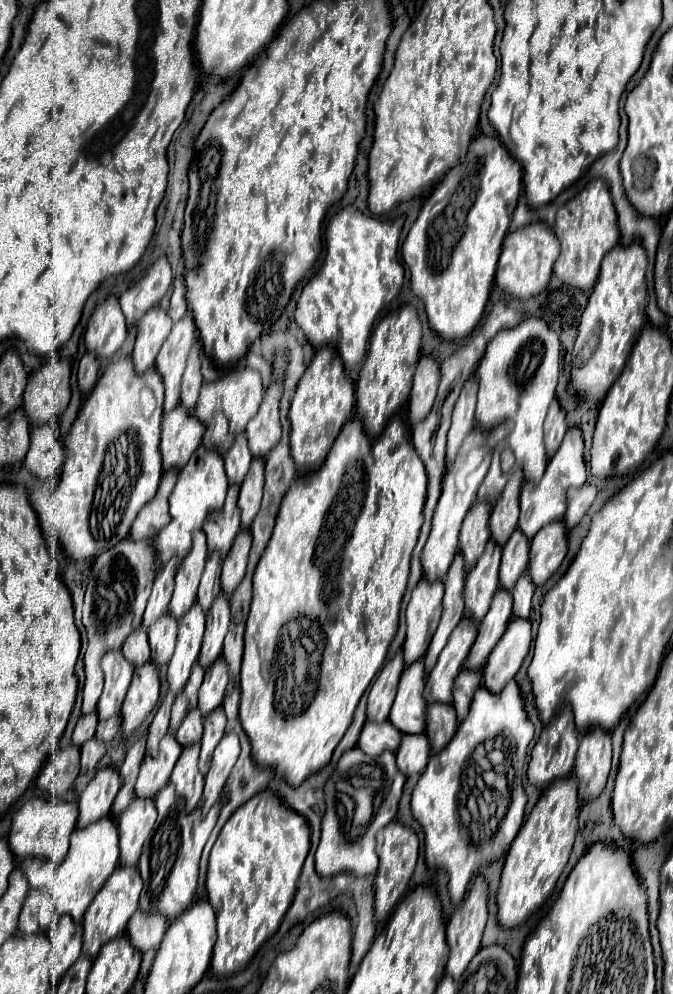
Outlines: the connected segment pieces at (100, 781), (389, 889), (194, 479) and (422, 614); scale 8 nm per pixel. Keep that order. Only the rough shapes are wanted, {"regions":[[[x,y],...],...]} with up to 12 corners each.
{"regions":[[[100,769],[80,795],[78,827],[112,813],[122,777]],[[394,819],[378,831],[374,911],[386,923],[414,873],[418,837]],[[200,445],[178,473],[172,521],[154,539],[158,567],[190,551],[220,511],[222,455]],[[424,577],[406,607],[406,665],[424,657],[440,621],[442,581]]]}

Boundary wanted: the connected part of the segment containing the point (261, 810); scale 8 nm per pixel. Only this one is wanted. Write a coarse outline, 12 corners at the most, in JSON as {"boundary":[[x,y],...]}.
{"boundary":[[260,791],[208,859],[210,971],[276,933],[310,849],[304,815]]}

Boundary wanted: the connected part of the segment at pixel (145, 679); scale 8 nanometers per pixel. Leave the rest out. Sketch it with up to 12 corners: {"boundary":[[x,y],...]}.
{"boundary":[[136,667],[122,705],[124,737],[158,703],[158,667]]}

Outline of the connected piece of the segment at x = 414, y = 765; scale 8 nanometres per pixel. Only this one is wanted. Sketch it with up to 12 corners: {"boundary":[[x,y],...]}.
{"boundary":[[424,733],[402,735],[396,751],[398,769],[410,777],[430,759]]}

